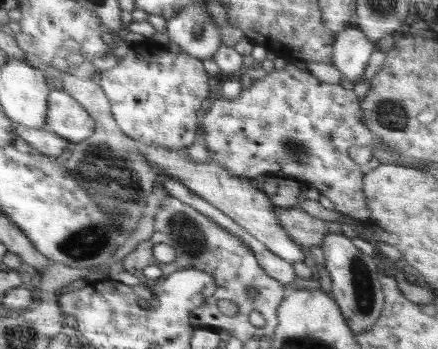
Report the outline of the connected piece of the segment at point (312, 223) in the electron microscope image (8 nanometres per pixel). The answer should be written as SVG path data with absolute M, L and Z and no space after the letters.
M300 207L282 208L272 211L280 226L302 247L320 246L323 238L330 234L326 221L315 218Z

